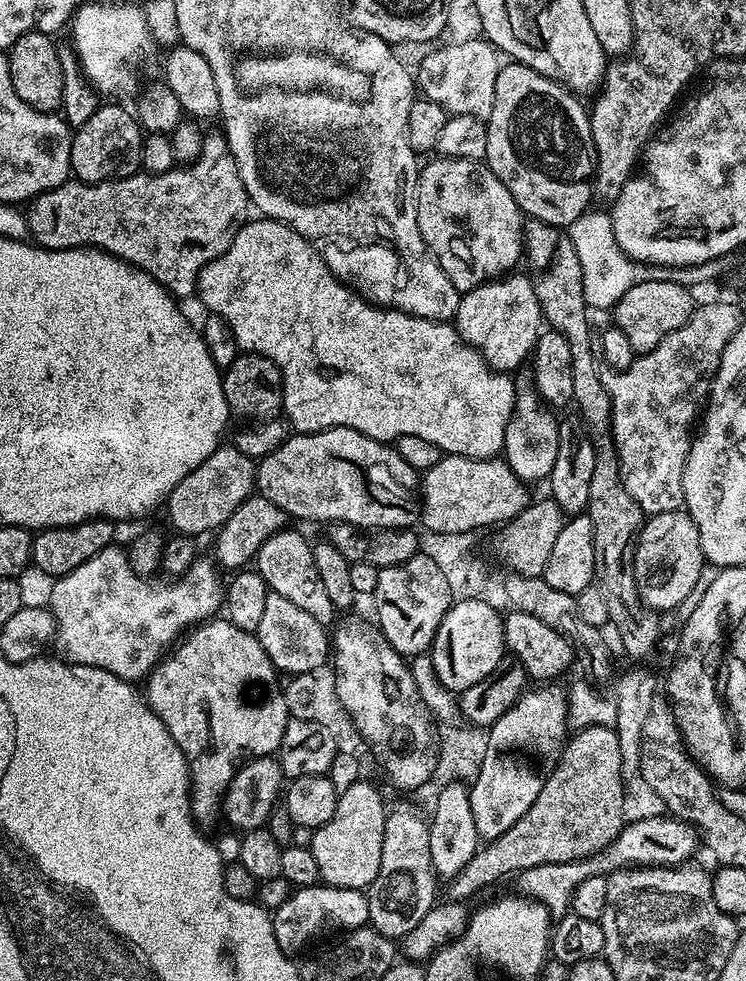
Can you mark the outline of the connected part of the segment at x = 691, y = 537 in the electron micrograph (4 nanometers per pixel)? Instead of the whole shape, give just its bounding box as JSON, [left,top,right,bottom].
[632,511,706,614]

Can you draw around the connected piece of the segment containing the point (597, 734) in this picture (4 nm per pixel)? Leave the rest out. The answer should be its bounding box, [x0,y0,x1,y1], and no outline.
[451,726,624,902]

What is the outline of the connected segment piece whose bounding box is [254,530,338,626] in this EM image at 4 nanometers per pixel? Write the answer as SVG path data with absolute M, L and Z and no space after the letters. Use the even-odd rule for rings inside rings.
M285 530L271 536L256 552L254 568L268 584L269 592L277 592L282 598L294 602L294 606L306 610L314 622L328 626L337 619L338 610L326 595L326 585L318 574L318 566L314 566L312 544L304 541L302 533Z

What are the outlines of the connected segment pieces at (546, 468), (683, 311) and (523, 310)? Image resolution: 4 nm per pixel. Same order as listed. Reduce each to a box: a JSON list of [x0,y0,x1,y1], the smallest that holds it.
[[502,379,560,481],[614,281,693,354],[454,274,542,374]]

